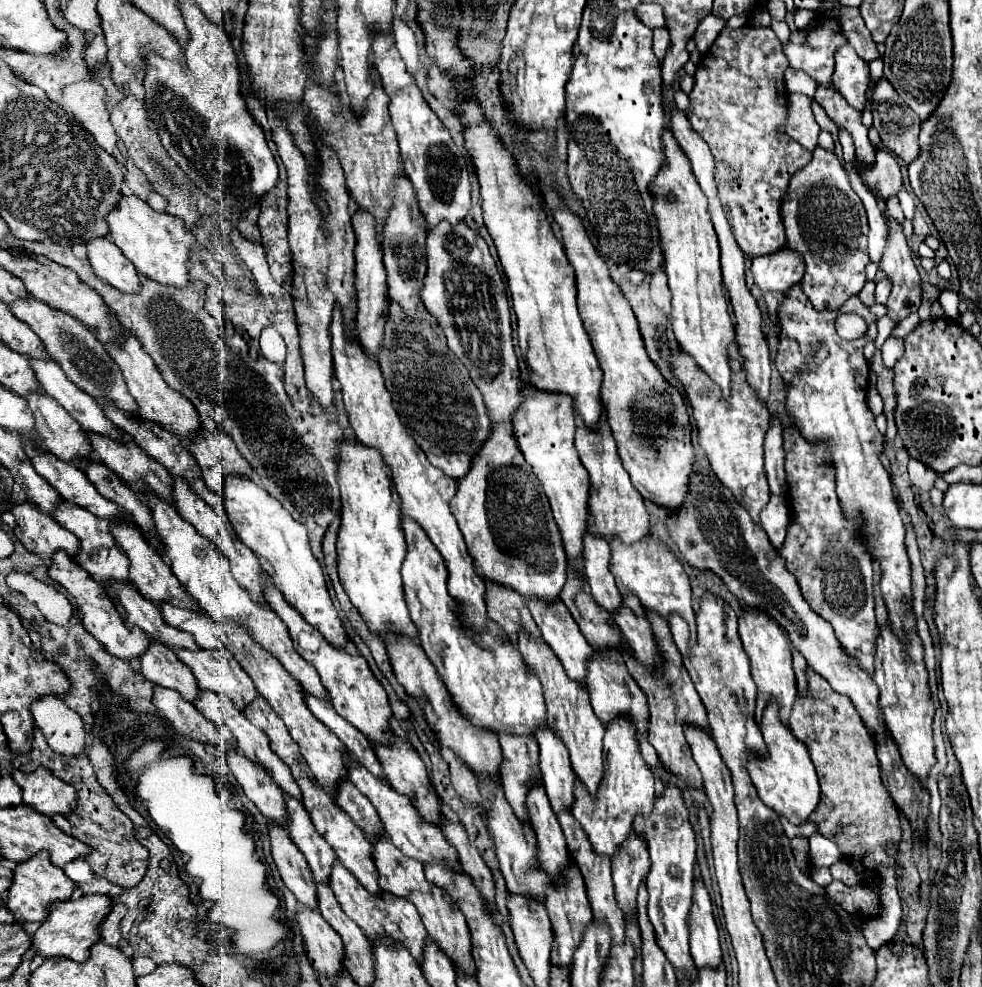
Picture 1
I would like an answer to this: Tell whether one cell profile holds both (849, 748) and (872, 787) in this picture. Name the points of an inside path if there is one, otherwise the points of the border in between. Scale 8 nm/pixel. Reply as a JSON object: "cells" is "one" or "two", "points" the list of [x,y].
{"cells":"one","points":[[864,767]]}

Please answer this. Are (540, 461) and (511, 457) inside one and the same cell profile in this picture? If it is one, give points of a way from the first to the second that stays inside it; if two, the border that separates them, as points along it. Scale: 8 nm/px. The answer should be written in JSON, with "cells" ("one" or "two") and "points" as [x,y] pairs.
{"cells":"two","points":[[511,424],[517,444],[527,464],[531,465],[533,472],[541,481],[541,486],[547,495],[562,538]]}

